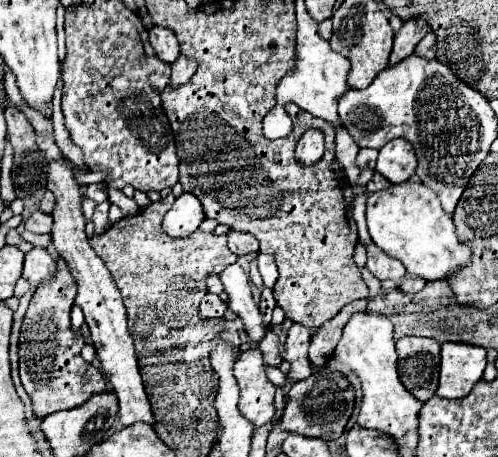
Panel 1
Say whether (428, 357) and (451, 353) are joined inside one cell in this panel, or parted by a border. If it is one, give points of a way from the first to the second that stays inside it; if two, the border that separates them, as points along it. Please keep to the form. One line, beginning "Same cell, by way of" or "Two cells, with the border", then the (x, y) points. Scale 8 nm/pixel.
Two cells, with the border (436, 395), (439, 382), (439, 361), (441, 345)

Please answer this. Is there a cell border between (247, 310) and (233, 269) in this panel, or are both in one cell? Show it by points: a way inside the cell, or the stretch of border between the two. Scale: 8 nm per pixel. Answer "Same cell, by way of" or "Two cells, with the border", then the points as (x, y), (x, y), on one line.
Same cell, by way of (236, 291)

